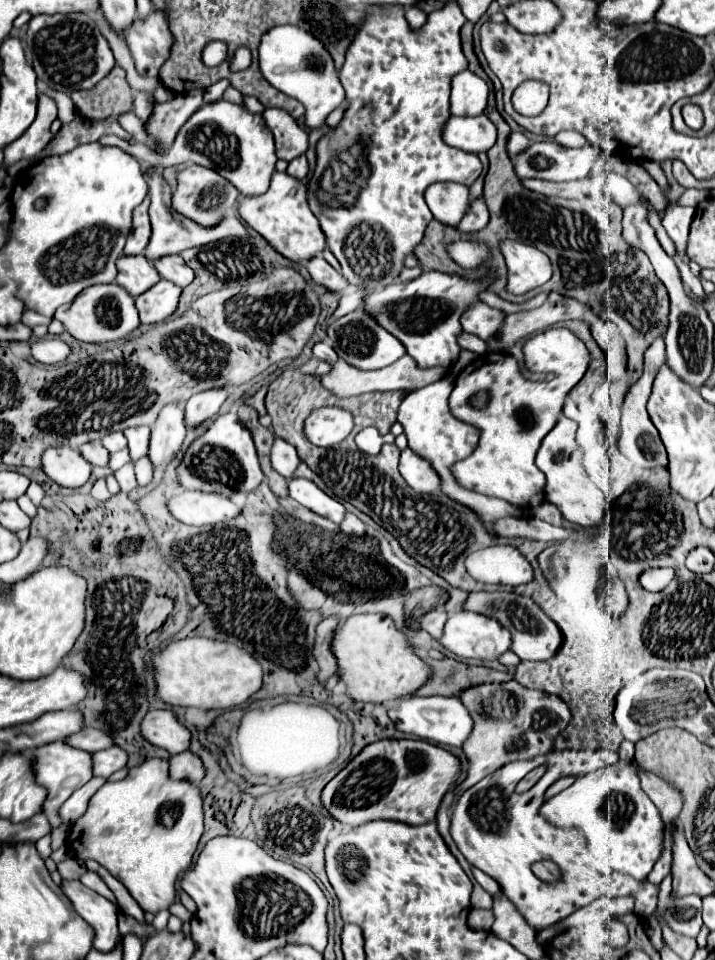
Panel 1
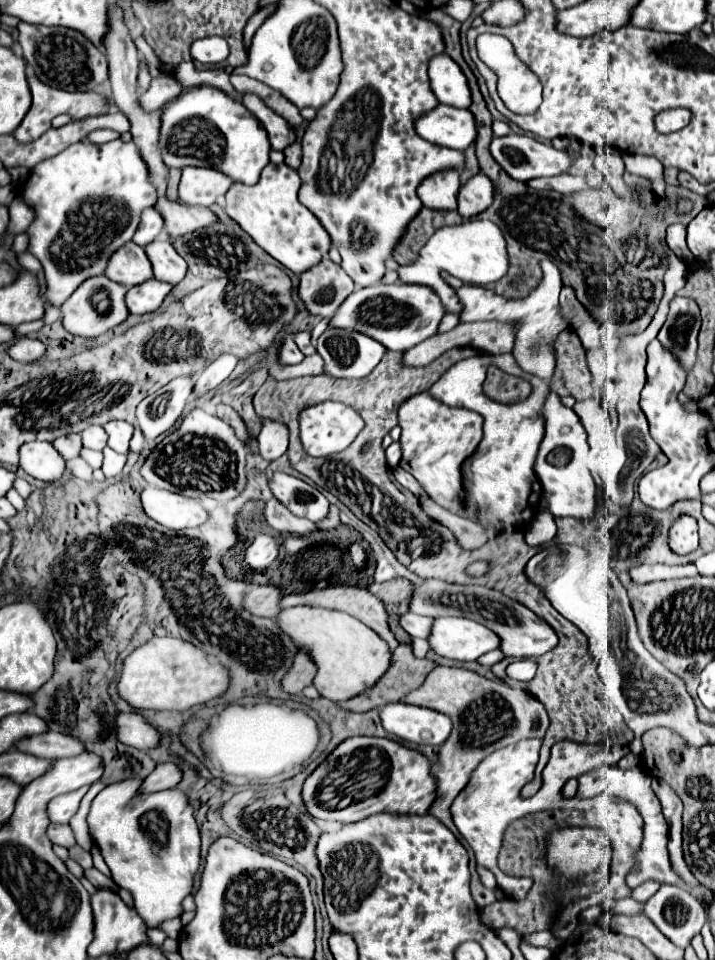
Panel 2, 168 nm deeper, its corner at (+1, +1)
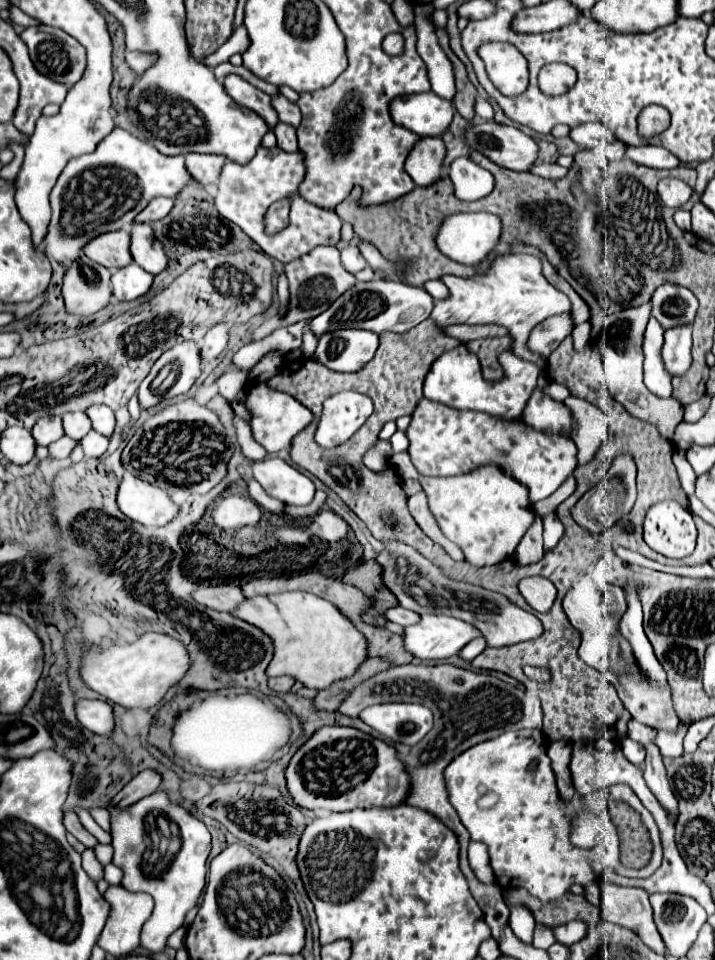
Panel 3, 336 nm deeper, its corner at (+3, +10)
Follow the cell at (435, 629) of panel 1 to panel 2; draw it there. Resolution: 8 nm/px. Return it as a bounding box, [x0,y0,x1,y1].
[400,611,433,639]

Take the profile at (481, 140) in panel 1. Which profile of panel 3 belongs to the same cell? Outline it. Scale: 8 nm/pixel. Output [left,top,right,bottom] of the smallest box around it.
[391,92,455,136]

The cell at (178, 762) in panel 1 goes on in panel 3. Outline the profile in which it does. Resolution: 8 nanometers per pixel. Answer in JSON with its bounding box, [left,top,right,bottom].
[113,770,161,806]

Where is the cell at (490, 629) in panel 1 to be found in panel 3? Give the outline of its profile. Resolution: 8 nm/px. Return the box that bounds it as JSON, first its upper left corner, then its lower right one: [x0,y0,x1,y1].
[405,614,481,660]

